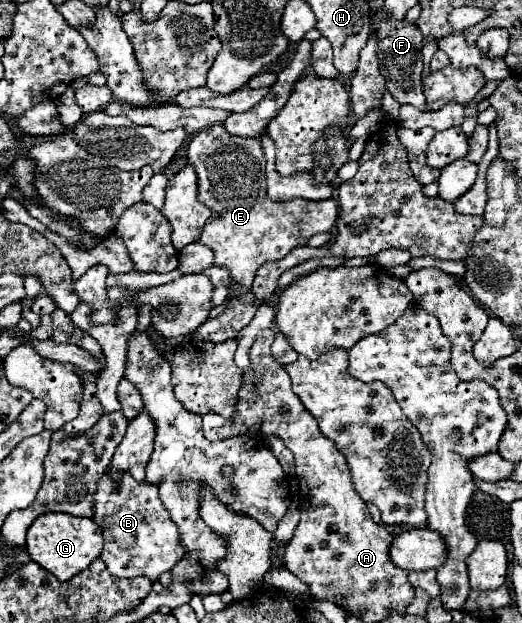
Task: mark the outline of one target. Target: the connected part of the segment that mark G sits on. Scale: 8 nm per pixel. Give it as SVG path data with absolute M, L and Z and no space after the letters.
M44 513L28 529L26 551L34 563L50 571L60 581L72 579L76 573L84 571L104 549L104 537L100 525L92 519L82 519L66 513Z

